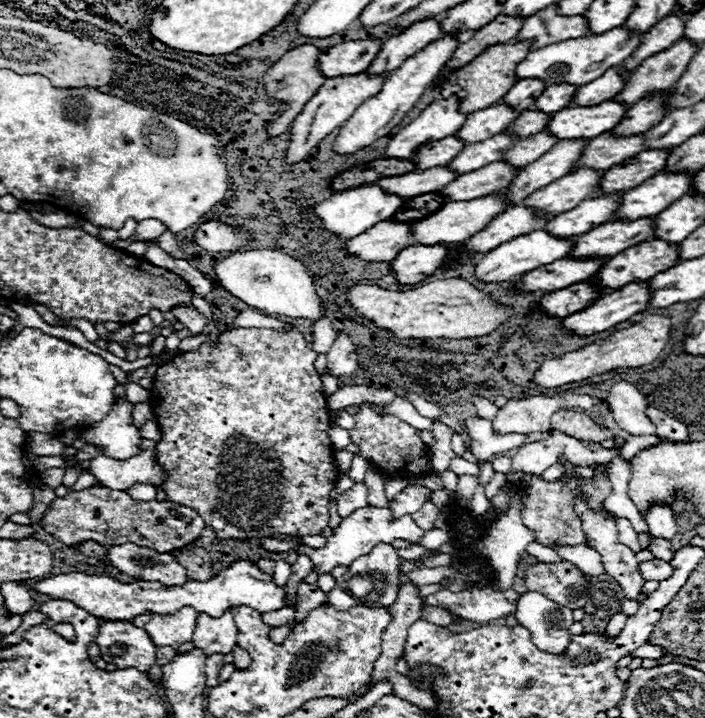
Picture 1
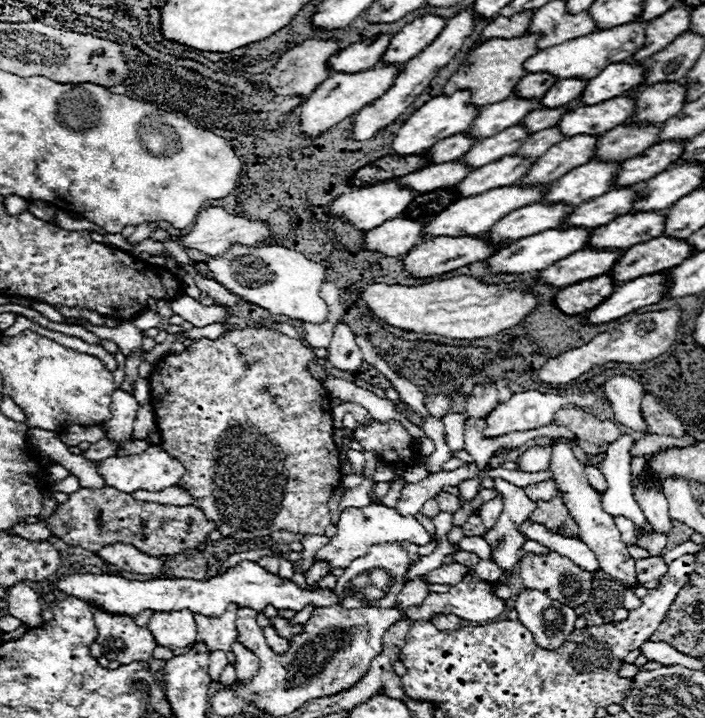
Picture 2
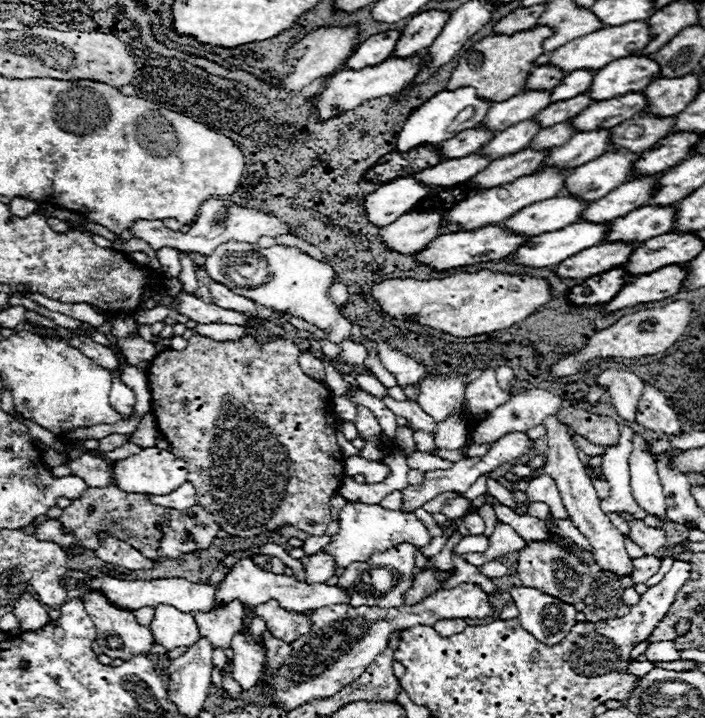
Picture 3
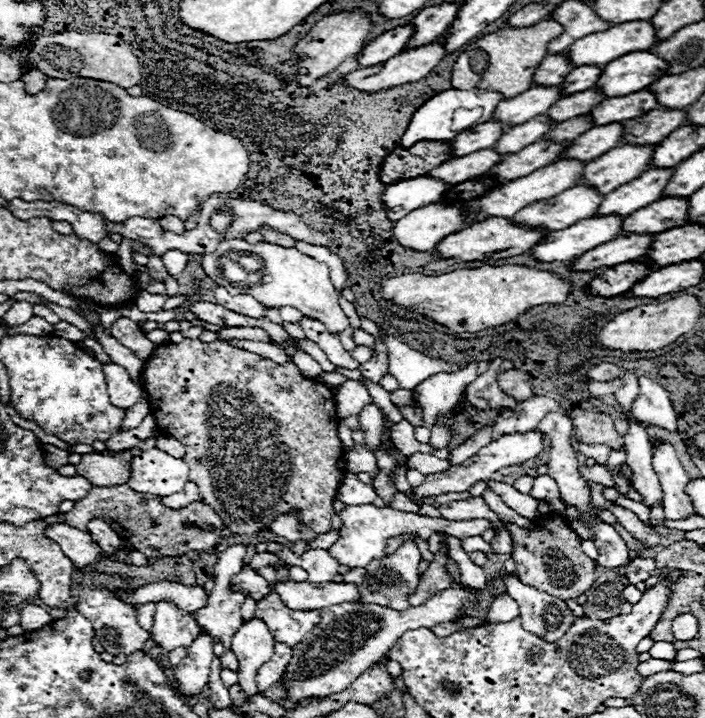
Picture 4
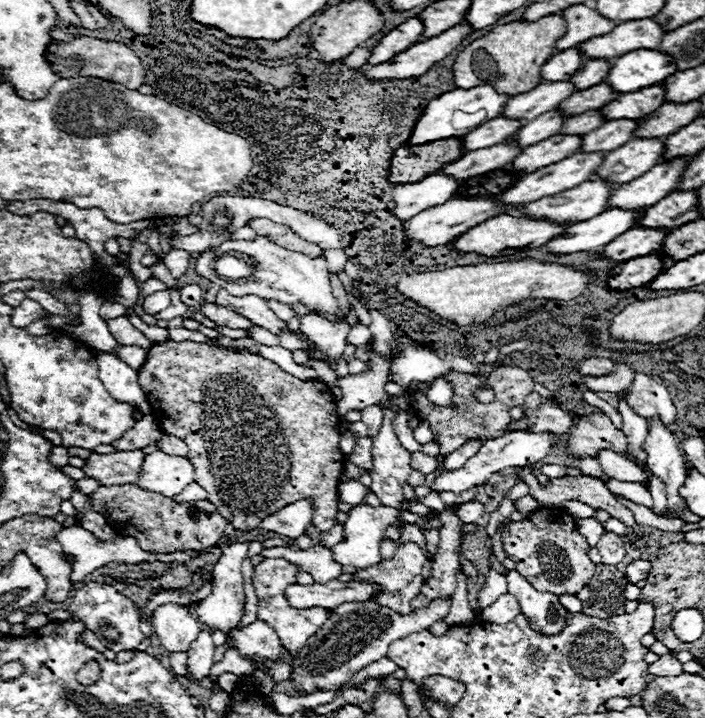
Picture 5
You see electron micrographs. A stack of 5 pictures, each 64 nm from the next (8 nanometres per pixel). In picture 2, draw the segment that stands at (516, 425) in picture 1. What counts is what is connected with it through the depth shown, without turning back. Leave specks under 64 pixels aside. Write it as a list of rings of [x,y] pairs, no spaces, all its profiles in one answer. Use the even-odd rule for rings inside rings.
[[[530,390],[530,392],[522,392],[522,394],[514,394],[508,402],[504,404],[498,404],[488,416],[486,416],[486,430],[484,430],[484,436],[488,438],[494,438],[494,436],[504,436],[504,434],[510,434],[510,432],[526,432],[526,430],[534,430],[534,428],[540,428],[540,426],[548,426],[552,424],[552,416],[568,406],[578,406],[580,408],[586,408],[594,406],[596,402],[596,394],[589,393],[568,393],[565,396],[556,396],[556,394],[542,394],[538,390]]]

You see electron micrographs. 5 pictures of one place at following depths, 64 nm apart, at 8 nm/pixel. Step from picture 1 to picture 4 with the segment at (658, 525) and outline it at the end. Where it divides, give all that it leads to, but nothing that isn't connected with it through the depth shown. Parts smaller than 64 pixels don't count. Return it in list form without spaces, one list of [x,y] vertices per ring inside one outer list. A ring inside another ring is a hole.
[[[634,418],[630,420],[630,430],[624,436],[624,444],[626,444],[626,462],[632,470],[632,486],[636,488],[636,492],[644,498],[642,504],[646,508],[654,508],[656,504],[662,502],[662,486],[658,482],[658,476],[652,468],[652,444],[648,440],[648,434],[644,430],[644,426],[640,422],[636,422]]]

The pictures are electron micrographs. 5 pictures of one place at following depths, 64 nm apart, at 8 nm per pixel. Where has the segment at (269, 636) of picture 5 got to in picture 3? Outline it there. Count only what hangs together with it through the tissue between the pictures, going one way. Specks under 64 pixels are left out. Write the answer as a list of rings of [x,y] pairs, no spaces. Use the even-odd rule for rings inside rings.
[[[255,616],[252,624],[246,630],[241,630],[234,636],[232,652],[234,652],[234,680],[244,688],[250,690],[258,682],[258,674],[262,670],[262,664],[266,660],[262,652],[262,634],[266,629],[265,621]]]

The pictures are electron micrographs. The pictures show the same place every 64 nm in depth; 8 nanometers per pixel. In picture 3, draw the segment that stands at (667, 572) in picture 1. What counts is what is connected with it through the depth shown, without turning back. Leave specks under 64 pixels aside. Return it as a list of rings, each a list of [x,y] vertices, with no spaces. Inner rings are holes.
[[[644,556],[634,560],[634,570],[632,570],[632,582],[634,584],[644,584],[648,578],[652,578],[660,570],[662,560],[658,556]]]

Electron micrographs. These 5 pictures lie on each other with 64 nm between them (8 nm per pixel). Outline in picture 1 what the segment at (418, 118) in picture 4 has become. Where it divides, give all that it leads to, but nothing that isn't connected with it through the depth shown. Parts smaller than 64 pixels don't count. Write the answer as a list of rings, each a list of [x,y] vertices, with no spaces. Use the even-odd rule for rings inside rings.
[[[458,98],[434,100],[416,120],[412,120],[412,124],[402,128],[390,140],[384,158],[406,160],[422,146],[454,134],[464,120],[466,114],[458,114]]]

